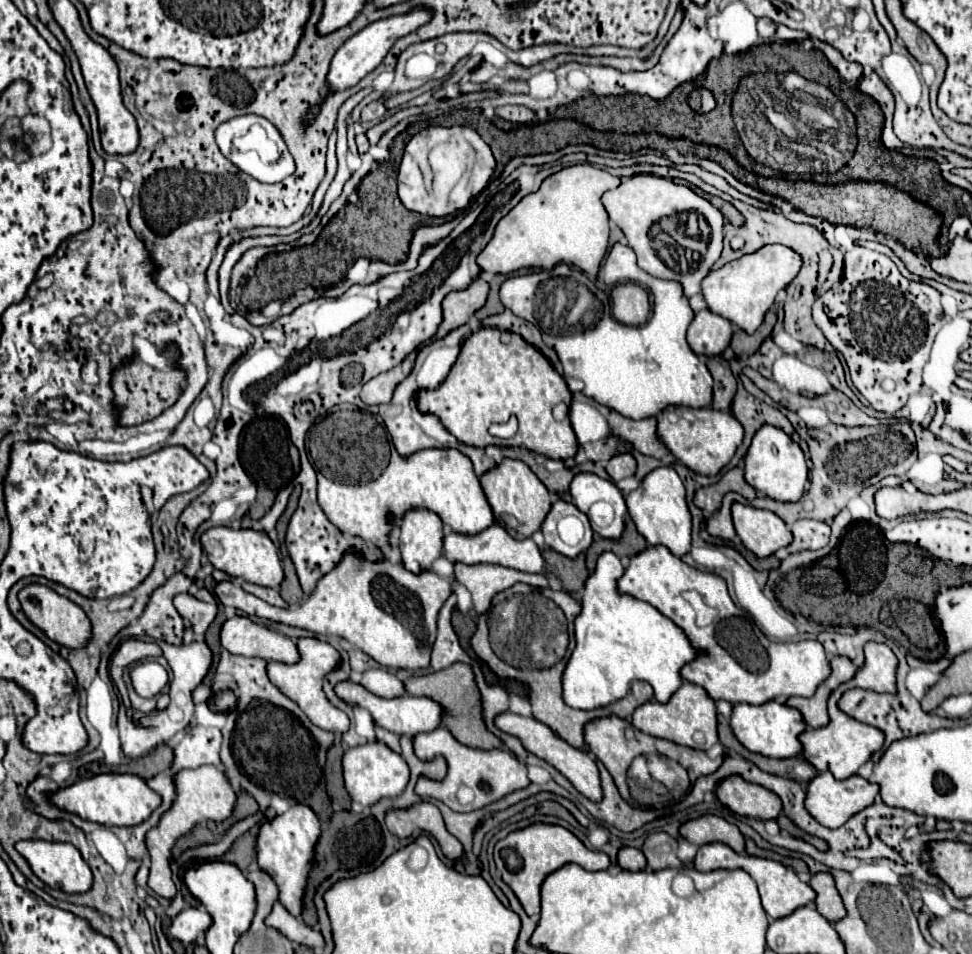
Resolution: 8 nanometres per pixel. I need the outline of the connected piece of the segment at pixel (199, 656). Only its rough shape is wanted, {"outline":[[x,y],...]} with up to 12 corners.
{"outline":[[157,641],[173,669],[171,703],[149,713],[119,707],[117,729],[131,759],[185,729],[193,689],[211,667],[205,643]]}

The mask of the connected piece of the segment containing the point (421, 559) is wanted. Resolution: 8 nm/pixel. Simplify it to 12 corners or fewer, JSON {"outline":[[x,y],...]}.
{"outline":[[413,507],[401,519],[405,569],[421,573],[441,555],[443,521]]}

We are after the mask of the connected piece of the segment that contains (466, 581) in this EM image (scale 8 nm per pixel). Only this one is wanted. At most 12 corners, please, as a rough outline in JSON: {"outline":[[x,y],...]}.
{"outline":[[455,563],[455,579],[485,613],[515,583],[547,587],[547,575],[501,565]]}

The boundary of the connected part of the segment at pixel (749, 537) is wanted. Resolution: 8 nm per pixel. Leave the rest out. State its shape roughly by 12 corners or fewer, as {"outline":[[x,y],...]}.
{"outline":[[733,503],[739,539],[769,557],[793,539],[771,511]]}

